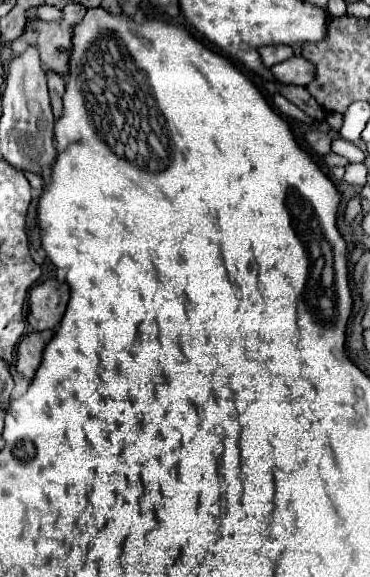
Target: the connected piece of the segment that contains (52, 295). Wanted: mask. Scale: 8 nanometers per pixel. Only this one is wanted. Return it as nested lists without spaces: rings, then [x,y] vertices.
[[[57,279],[43,281],[29,291],[27,321],[33,331],[57,329],[69,301],[69,285]]]

